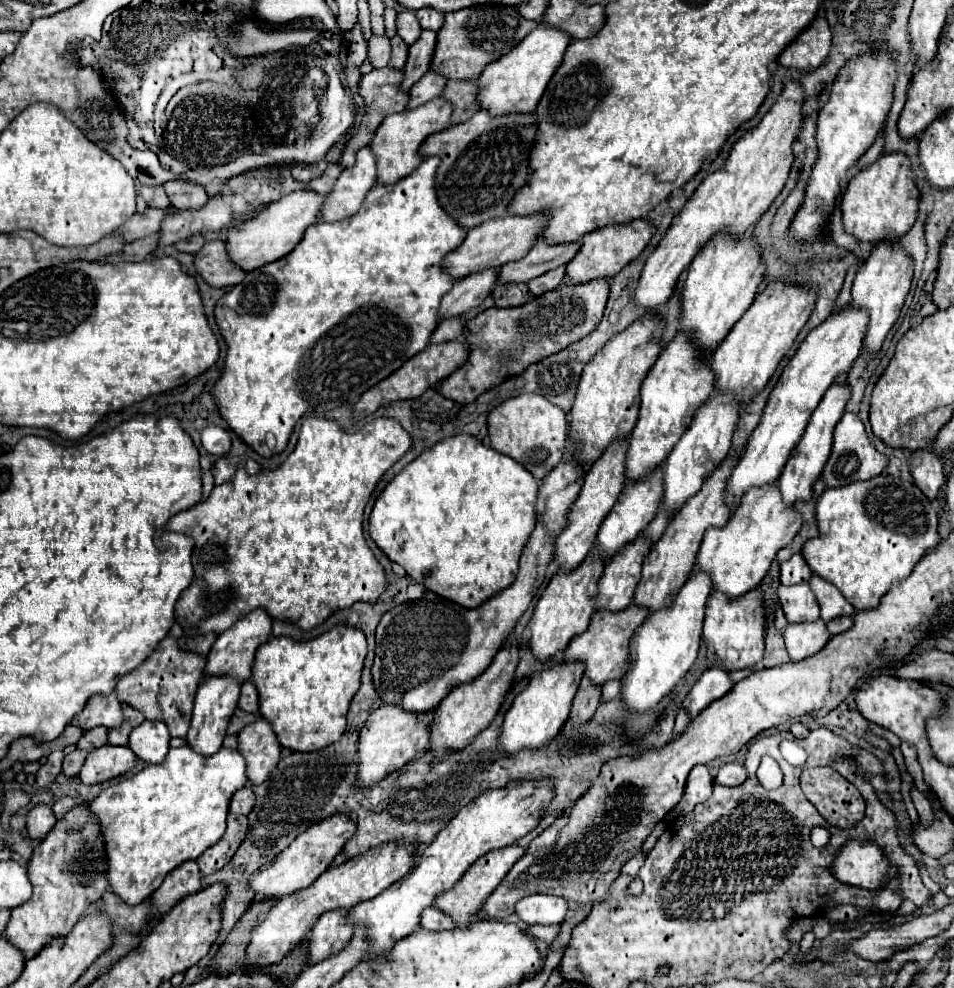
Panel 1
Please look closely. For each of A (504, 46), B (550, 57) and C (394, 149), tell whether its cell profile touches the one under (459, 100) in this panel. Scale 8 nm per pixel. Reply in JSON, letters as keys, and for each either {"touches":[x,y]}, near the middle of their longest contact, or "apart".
{"A":{"touches":[461,79]},"B":{"touches":[476,95]},"C":{"touches":[451,105]}}

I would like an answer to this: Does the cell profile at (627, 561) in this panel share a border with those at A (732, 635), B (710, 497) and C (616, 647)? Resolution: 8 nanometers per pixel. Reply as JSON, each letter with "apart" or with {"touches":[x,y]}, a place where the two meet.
{"A":"apart","B":{"touches":[641,572]},"C":{"touches":[613,612]}}

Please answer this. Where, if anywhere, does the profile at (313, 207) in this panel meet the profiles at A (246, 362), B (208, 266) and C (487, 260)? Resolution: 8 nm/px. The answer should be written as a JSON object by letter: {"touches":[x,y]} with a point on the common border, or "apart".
{"A":{"touches":[287,254]},"B":{"touches":[232,261]},"C":"apart"}

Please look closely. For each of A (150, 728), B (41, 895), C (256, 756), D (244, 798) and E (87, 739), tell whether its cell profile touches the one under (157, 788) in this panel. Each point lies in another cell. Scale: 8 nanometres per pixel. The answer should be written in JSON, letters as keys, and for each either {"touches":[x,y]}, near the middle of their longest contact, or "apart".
{"A":{"touches":[163,760]},"B":{"touches":[104,844]},"C":{"touches":[244,764]},"D":{"touches":[233,794]},"E":"apart"}

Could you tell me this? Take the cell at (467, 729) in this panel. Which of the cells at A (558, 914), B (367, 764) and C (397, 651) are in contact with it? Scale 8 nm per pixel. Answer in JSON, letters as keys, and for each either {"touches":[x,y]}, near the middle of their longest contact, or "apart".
{"A":"apart","B":{"touches":[429,732]},"C":{"touches":[474,677]}}

